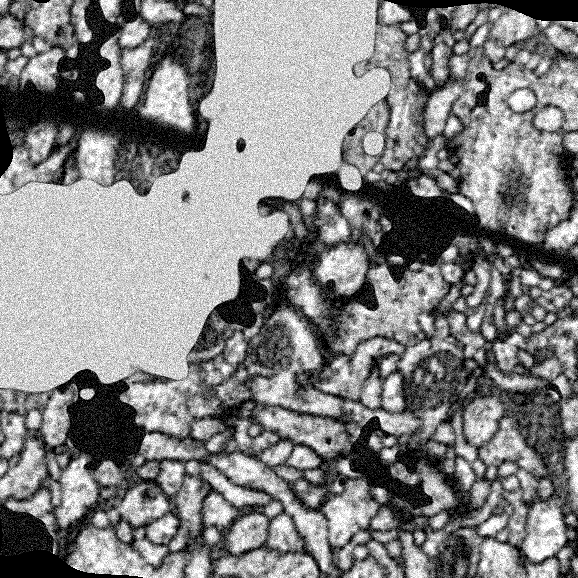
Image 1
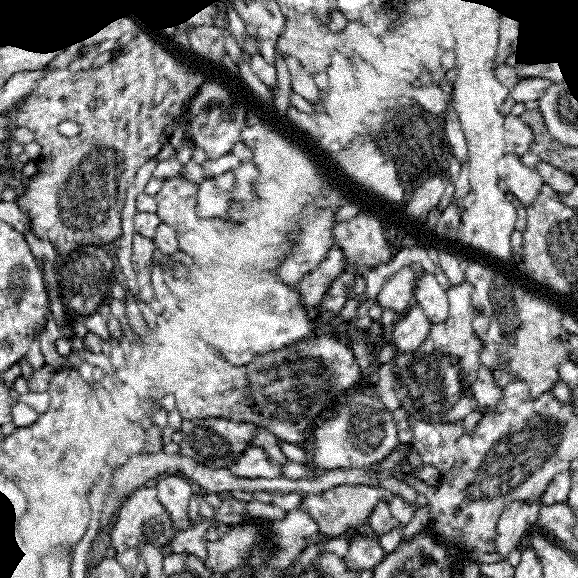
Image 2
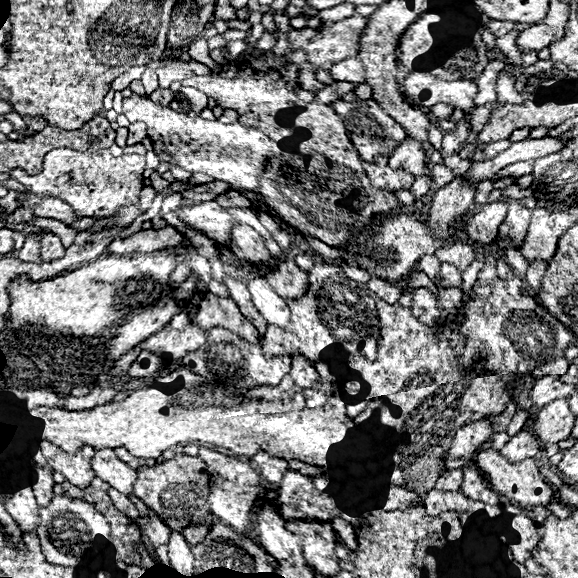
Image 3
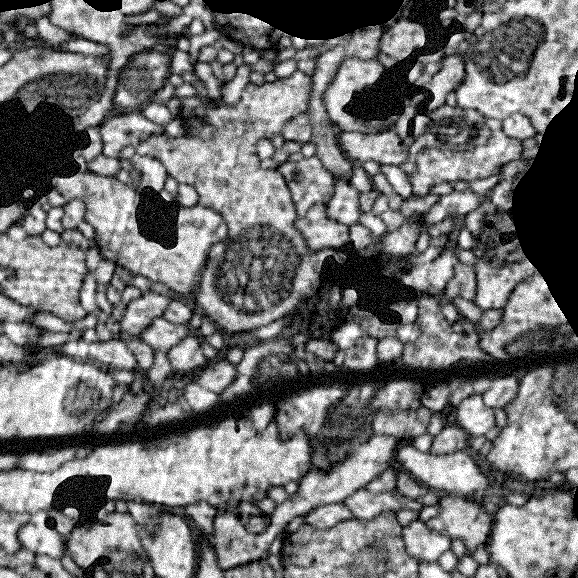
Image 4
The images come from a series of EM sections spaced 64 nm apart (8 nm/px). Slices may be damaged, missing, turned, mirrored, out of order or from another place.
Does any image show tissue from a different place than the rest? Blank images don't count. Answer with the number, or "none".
none

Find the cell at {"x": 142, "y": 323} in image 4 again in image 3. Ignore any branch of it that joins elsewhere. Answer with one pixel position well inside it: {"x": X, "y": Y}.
{"x": 205, "y": 192}

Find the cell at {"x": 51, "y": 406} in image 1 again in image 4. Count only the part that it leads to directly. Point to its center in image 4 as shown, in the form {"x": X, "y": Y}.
{"x": 365, "y": 507}

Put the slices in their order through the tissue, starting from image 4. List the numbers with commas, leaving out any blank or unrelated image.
4, 3, 2, 1

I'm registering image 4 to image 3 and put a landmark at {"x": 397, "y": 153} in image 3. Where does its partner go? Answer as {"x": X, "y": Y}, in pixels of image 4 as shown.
{"x": 330, "y": 208}

